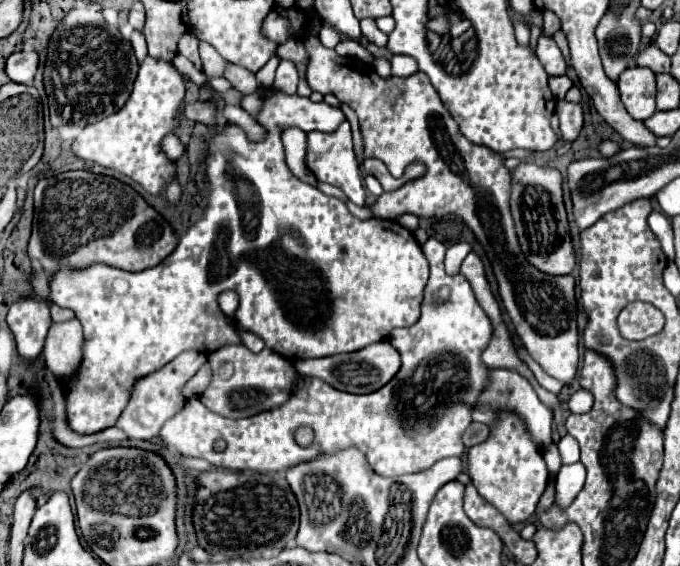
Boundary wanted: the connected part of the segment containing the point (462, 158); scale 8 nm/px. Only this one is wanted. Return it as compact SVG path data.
M307 38L305 48L309 52L309 64L307 64L307 82L313 92L329 92L337 96L341 102L349 104L357 118L359 118L359 128L363 136L363 158L379 158L393 177L403 176L405 168L411 162L423 162L427 166L427 174L423 178L417 178L413 182L407 182L395 192L384 192L373 210L375 218L385 218L385 220L397 220L401 214L415 214L419 218L429 218L429 216L447 216L455 214L465 220L465 224L473 230L481 246L485 248L495 278L499 282L499 296L505 304L505 310L515 326L515 332L519 334L523 346L531 354L531 358L547 372L549 376L561 380L561 382L571 382L577 372L579 364L579 334L577 334L577 302L575 302L575 280L573 276L547 276L535 270L525 256L521 254L517 234L513 228L513 218L509 210L509 194L511 194L511 174L503 166L503 158L497 152L491 152L489 148L475 146L473 142L467 142L463 134L459 134L457 122L451 118L447 108L443 106L437 90L431 86L427 74L417 72L409 78L379 78L375 74L375 68L367 62L349 62L349 58L341 58L335 50L325 48L319 38Z

